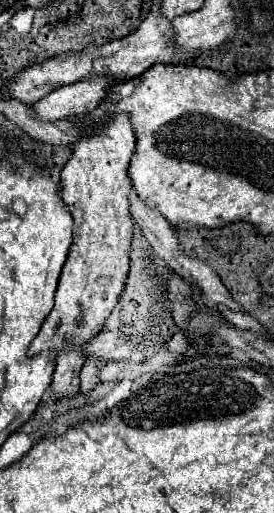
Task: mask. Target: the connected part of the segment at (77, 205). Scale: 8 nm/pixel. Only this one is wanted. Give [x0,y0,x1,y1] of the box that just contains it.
[29,114,135,358]

